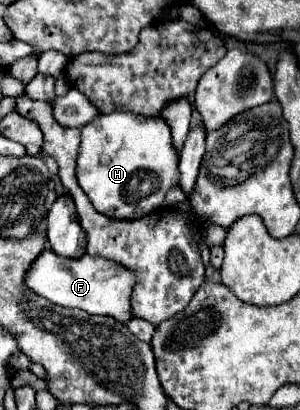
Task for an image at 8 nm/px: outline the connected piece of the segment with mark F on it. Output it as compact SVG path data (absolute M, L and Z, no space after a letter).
M44 250L28 268L24 276L24 286L52 304L66 308L80 308L88 314L112 316L118 322L128 322L130 314L130 290L134 286L134 276L126 268L112 264L104 258L90 258L84 254L78 260L56 256L52 250Z

